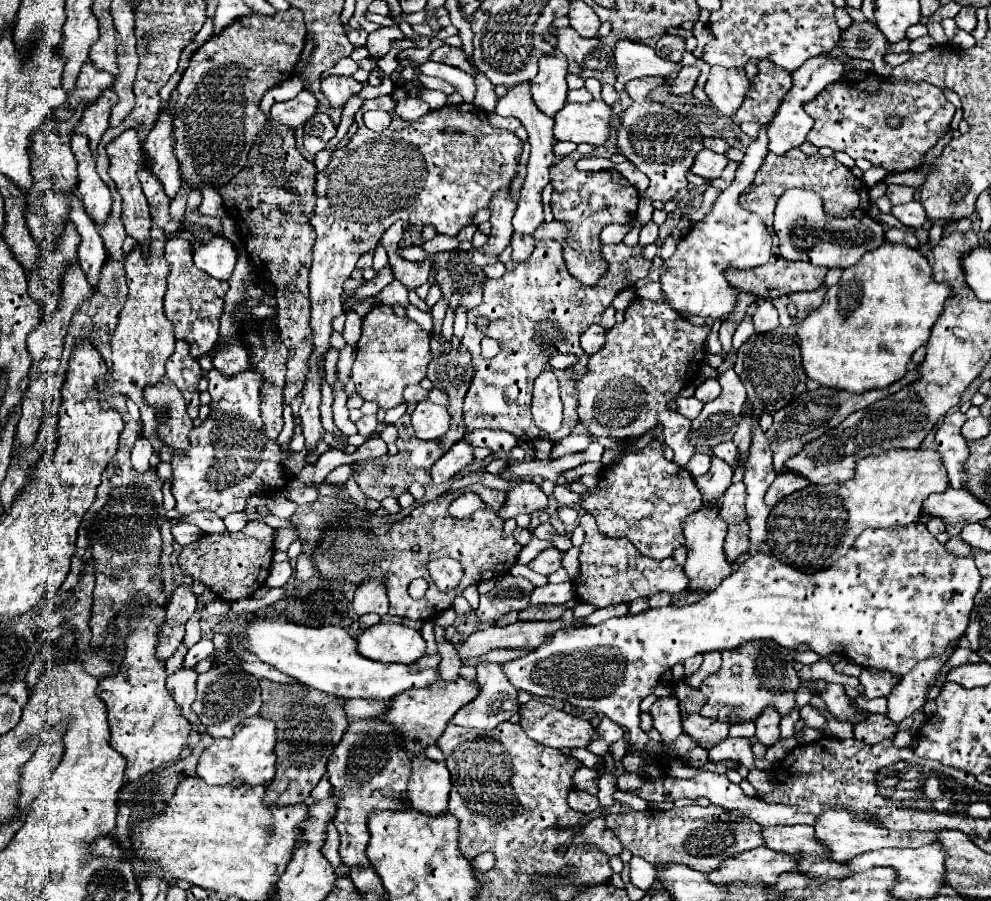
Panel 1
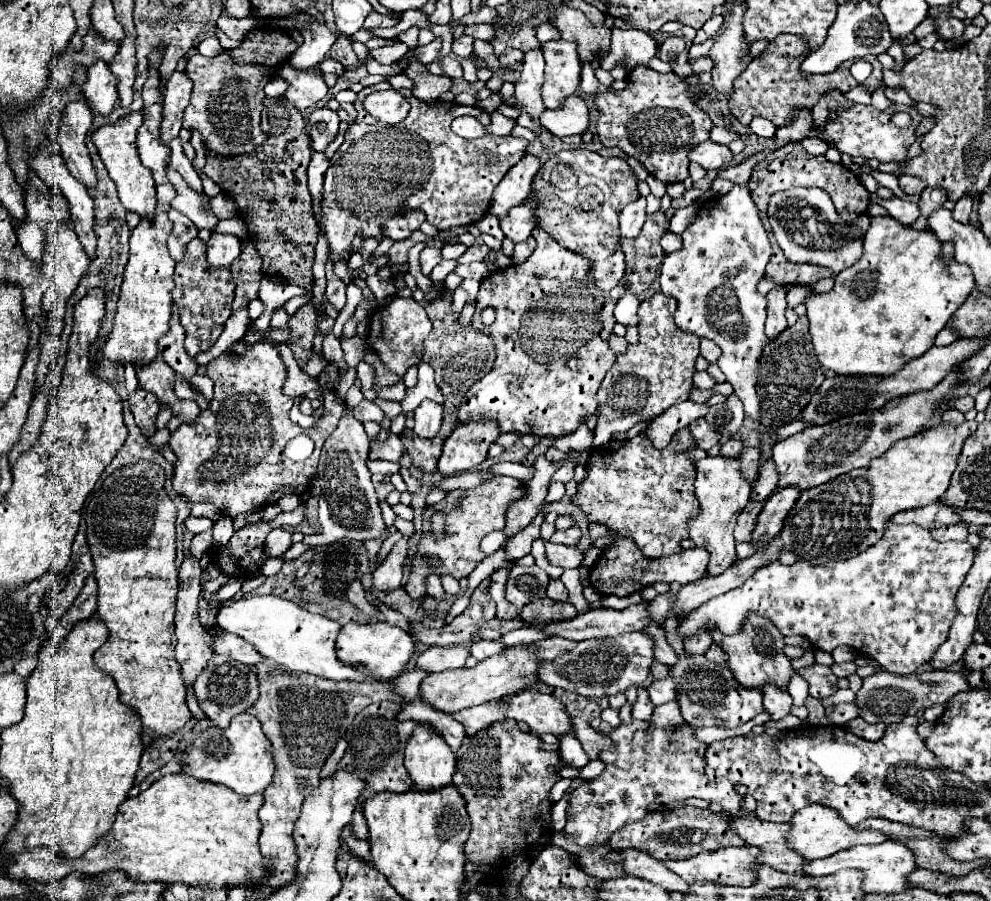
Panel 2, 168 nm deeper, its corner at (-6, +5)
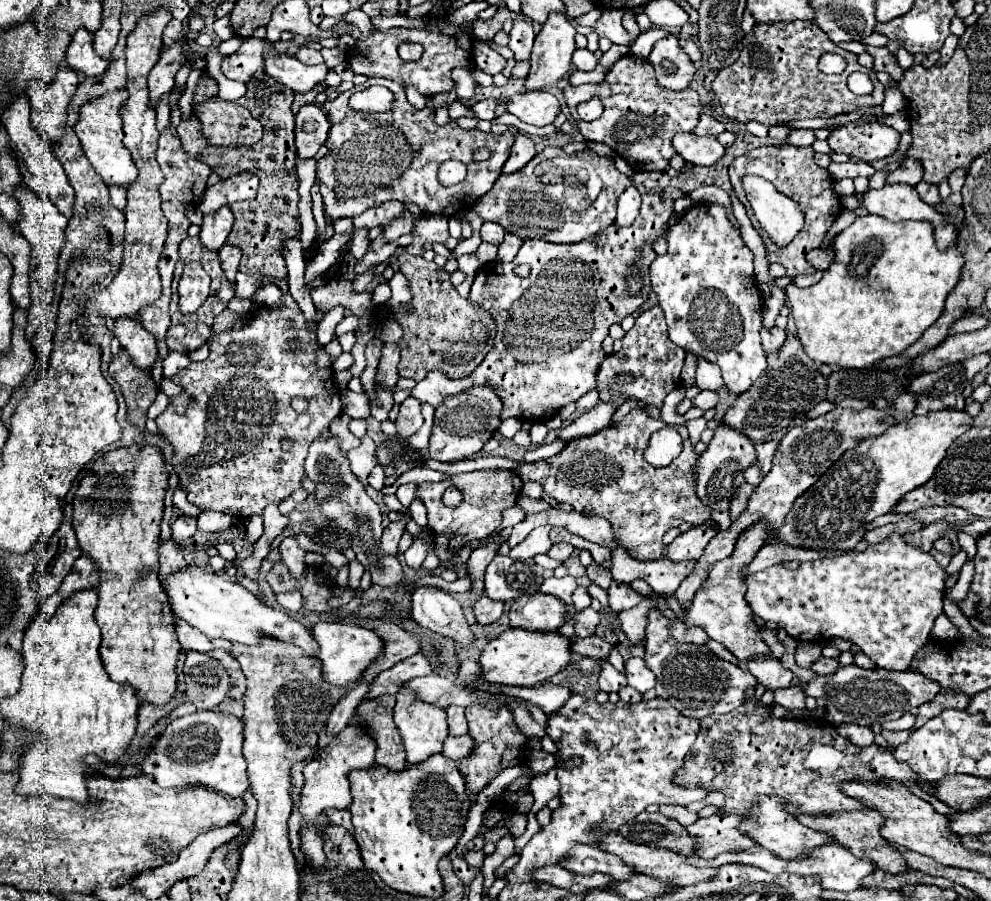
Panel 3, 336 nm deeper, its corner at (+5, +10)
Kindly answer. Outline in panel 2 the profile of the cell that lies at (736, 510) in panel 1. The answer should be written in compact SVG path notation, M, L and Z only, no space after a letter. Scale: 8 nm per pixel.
M767 461L757 475L757 481L751 485L751 501L765 501L777 487L777 469L773 461Z

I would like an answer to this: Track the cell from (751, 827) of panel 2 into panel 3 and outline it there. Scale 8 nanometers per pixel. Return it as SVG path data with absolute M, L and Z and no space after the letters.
M714 814L708 818L696 820L692 826L686 826L688 834L696 840L696 854L702 858L714 858L718 854L730 852L734 848L756 846L746 834L738 830L742 816L732 814Z

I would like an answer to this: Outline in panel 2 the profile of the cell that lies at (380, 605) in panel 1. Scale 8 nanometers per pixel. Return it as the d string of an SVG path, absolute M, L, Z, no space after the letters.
M399 539L389 557L375 569L373 573L373 589L375 591L395 591L401 587L401 577L403 577L403 561L407 559L407 539Z

